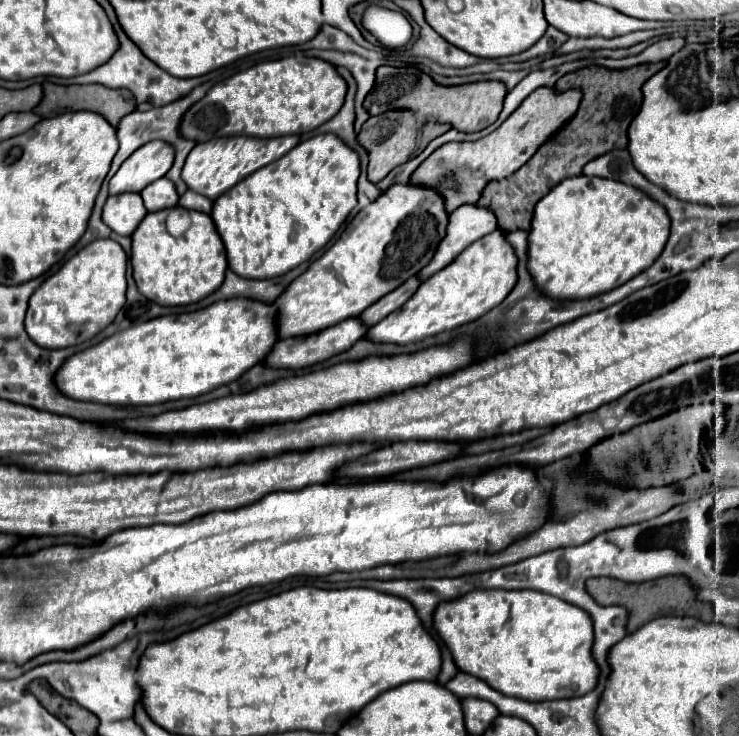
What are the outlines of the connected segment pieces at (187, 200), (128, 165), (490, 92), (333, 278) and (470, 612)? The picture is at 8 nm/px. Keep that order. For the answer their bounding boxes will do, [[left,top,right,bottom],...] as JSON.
[[179,190,213,214],[109,140,175,194],[365,66,507,132],[275,182,447,336],[433,590,599,700]]

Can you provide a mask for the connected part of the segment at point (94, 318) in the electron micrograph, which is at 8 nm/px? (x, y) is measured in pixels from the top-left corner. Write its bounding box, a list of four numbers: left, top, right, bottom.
[25,238,127,348]

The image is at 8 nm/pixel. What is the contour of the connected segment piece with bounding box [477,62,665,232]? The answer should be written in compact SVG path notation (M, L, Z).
M663 62L657 64L639 64L625 70L609 70L603 66L587 66L583 70L571 72L563 76L555 88L559 92L579 88L583 92L581 106L575 114L575 118L569 120L567 126L563 126L549 142L545 142L527 164L523 164L515 174L511 174L505 180L489 182L483 188L483 194L479 198L479 206L487 206L495 210L499 228L505 232L513 230L529 230L533 208L535 204L549 194L553 186L557 186L567 176L579 176L583 172L583 166L615 148L627 148L627 128L631 120L637 116L643 94L641 86L663 68Z

